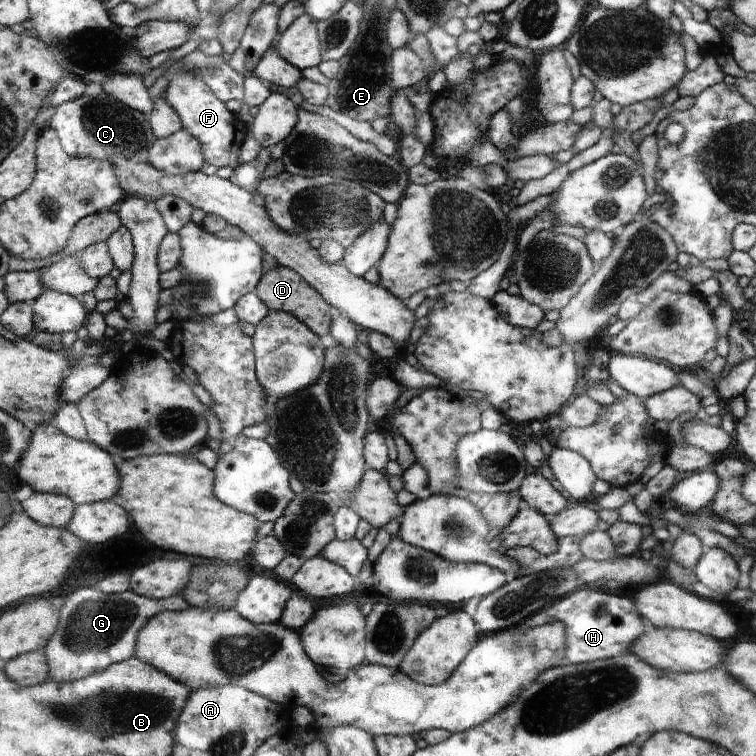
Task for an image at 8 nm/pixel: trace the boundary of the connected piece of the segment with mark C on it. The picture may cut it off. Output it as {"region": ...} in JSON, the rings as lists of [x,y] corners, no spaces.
{"region":[[[105,90],[94,98],[94,96],[84,96],[76,102],[68,102],[60,108],[60,112],[54,118],[54,130],[58,130],[60,139],[62,140],[65,150],[74,157],[91,157],[104,158],[106,161],[111,161],[117,168],[118,177],[121,180],[123,190],[128,197],[141,197],[152,201],[160,201],[162,198],[170,195],[178,196],[190,202],[195,208],[201,209],[207,215],[219,215],[226,218],[226,221],[234,227],[240,228],[250,239],[253,239],[264,252],[270,254],[277,265],[289,267],[297,272],[302,279],[308,282],[309,286],[314,287],[331,306],[338,308],[340,313],[346,315],[352,323],[360,330],[375,331],[385,336],[388,336],[398,347],[410,338],[410,332],[416,324],[416,316],[410,312],[403,300],[398,296],[386,291],[384,287],[374,285],[367,282],[364,277],[358,277],[351,274],[341,264],[324,263],[317,250],[312,248],[308,240],[303,240],[285,231],[282,231],[272,219],[269,218],[268,212],[264,206],[254,204],[254,194],[244,191],[241,187],[235,186],[230,180],[224,180],[220,176],[208,176],[203,171],[192,172],[186,175],[170,175],[165,171],[159,170],[153,166],[151,162],[151,154],[153,147],[156,145],[157,135],[155,134],[153,123],[150,116],[144,114],[140,110],[135,110],[127,106],[124,102],[117,100],[113,95],[110,95]]]}

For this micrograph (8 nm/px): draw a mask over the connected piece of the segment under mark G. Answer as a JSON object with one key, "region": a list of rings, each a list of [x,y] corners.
{"region":[[[82,588],[76,594],[68,595],[60,610],[61,622],[57,634],[44,650],[51,667],[51,678],[60,683],[82,681],[110,669],[115,663],[137,657],[140,634],[158,614],[190,608],[182,594],[157,600],[132,590],[107,594],[98,588]]]}

